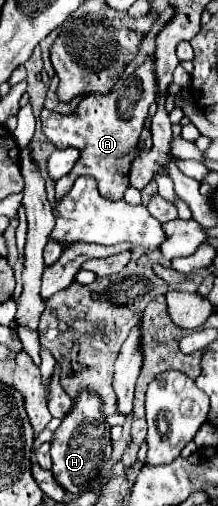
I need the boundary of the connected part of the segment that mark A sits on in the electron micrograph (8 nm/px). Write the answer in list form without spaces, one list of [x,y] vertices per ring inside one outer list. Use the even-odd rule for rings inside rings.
[[[146,57],[144,63],[124,81],[124,85],[116,93],[108,95],[86,95],[74,113],[60,115],[56,111],[44,109],[40,113],[42,131],[58,149],[76,147],[80,149],[80,159],[74,169],[56,181],[56,197],[66,195],[78,175],[92,175],[98,181],[98,189],[108,199],[122,199],[128,187],[130,163],[138,155],[138,137],[144,129],[144,119],[148,115],[148,107],[156,101],[156,59]]]

